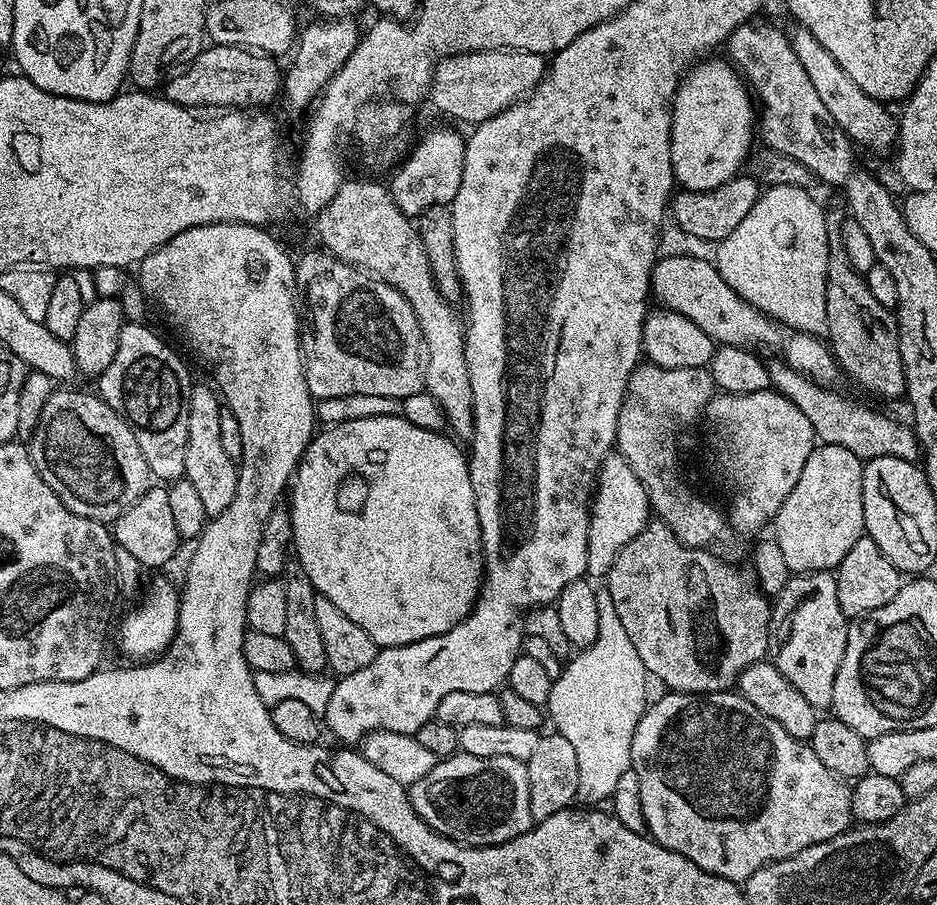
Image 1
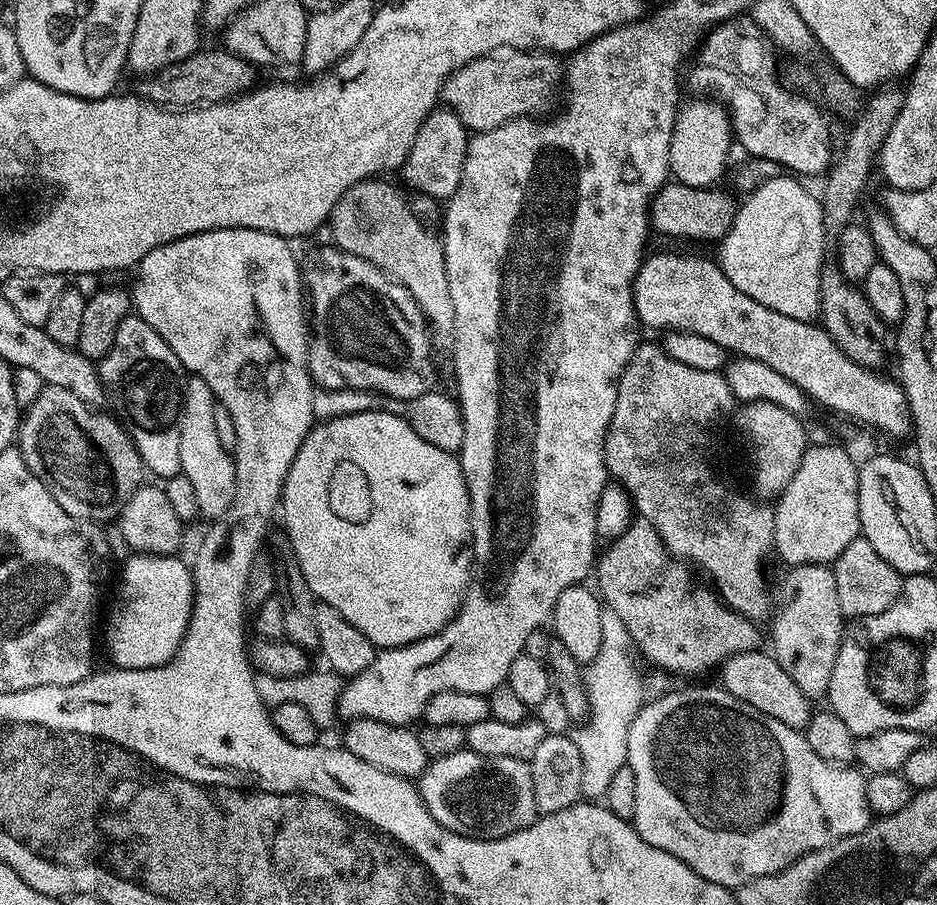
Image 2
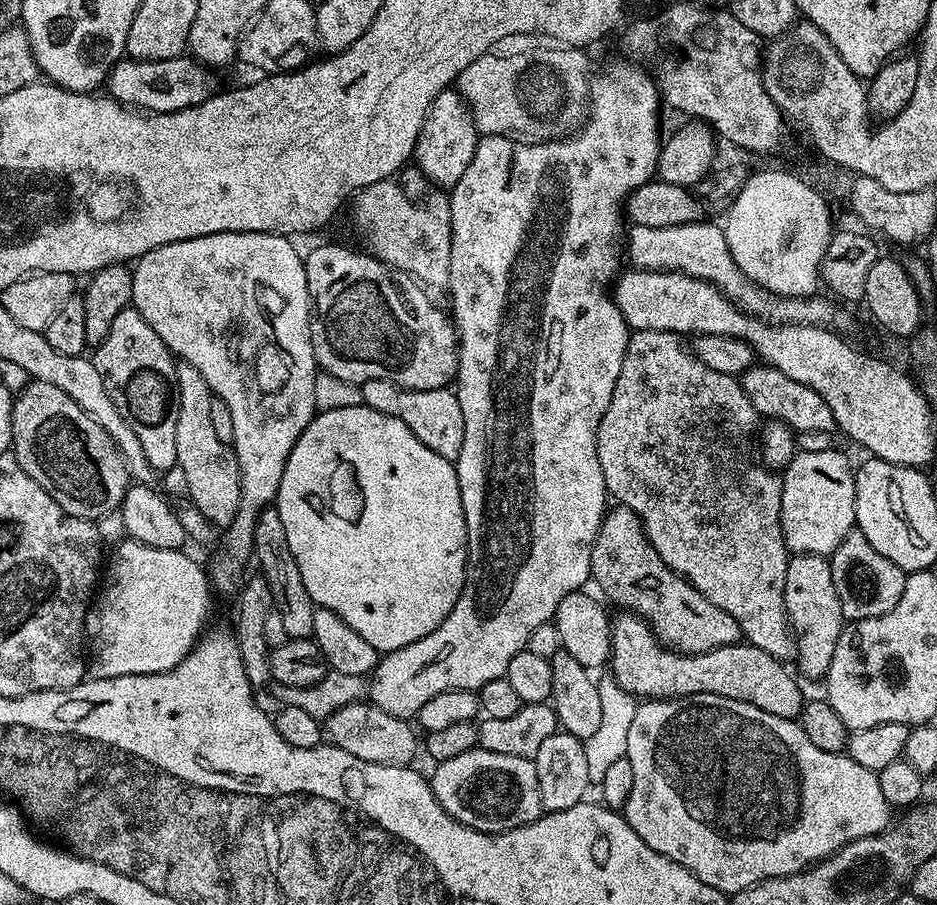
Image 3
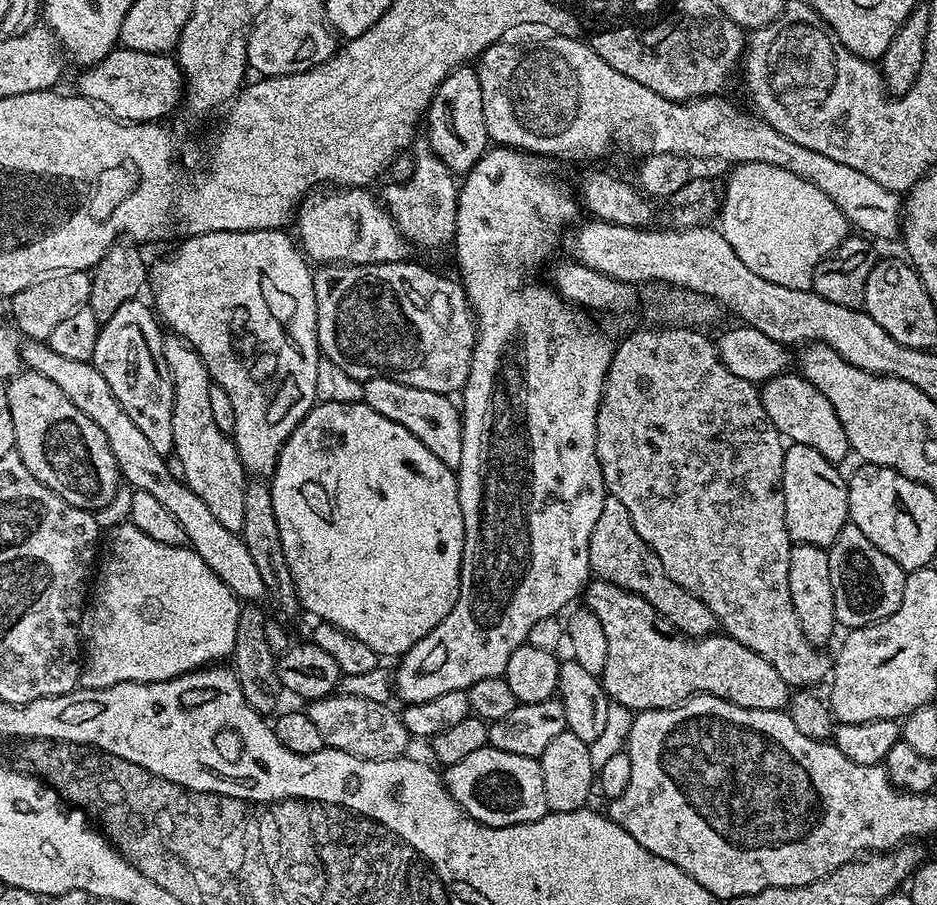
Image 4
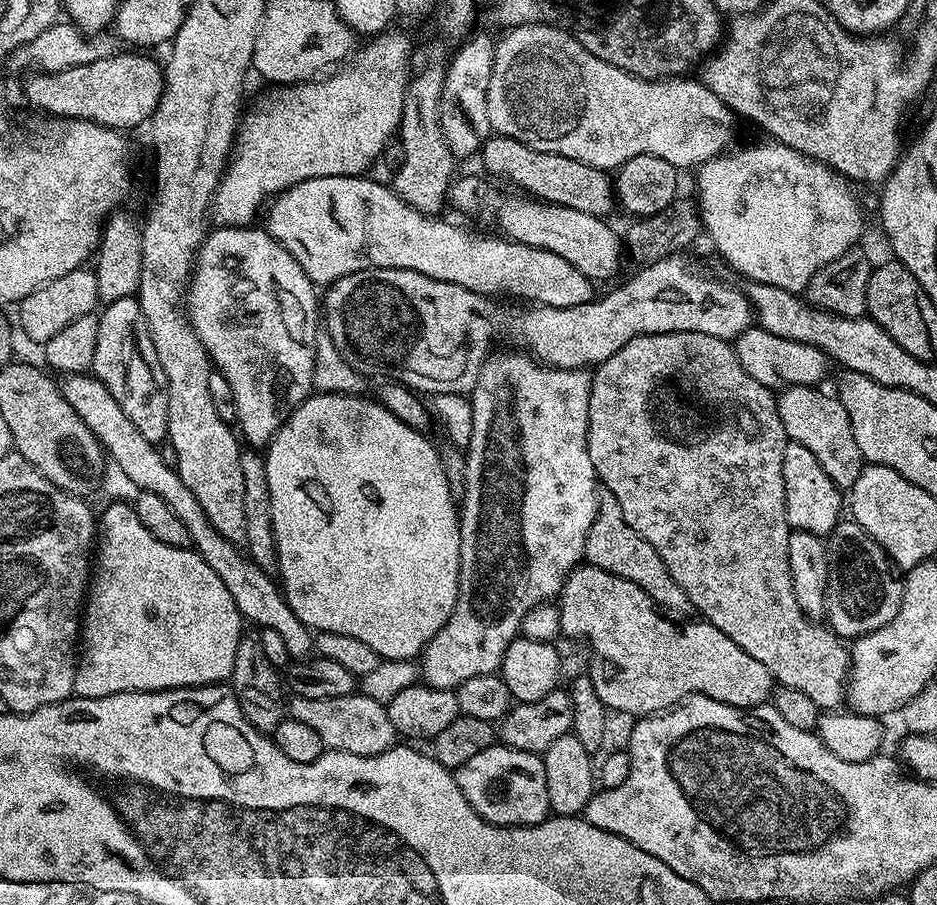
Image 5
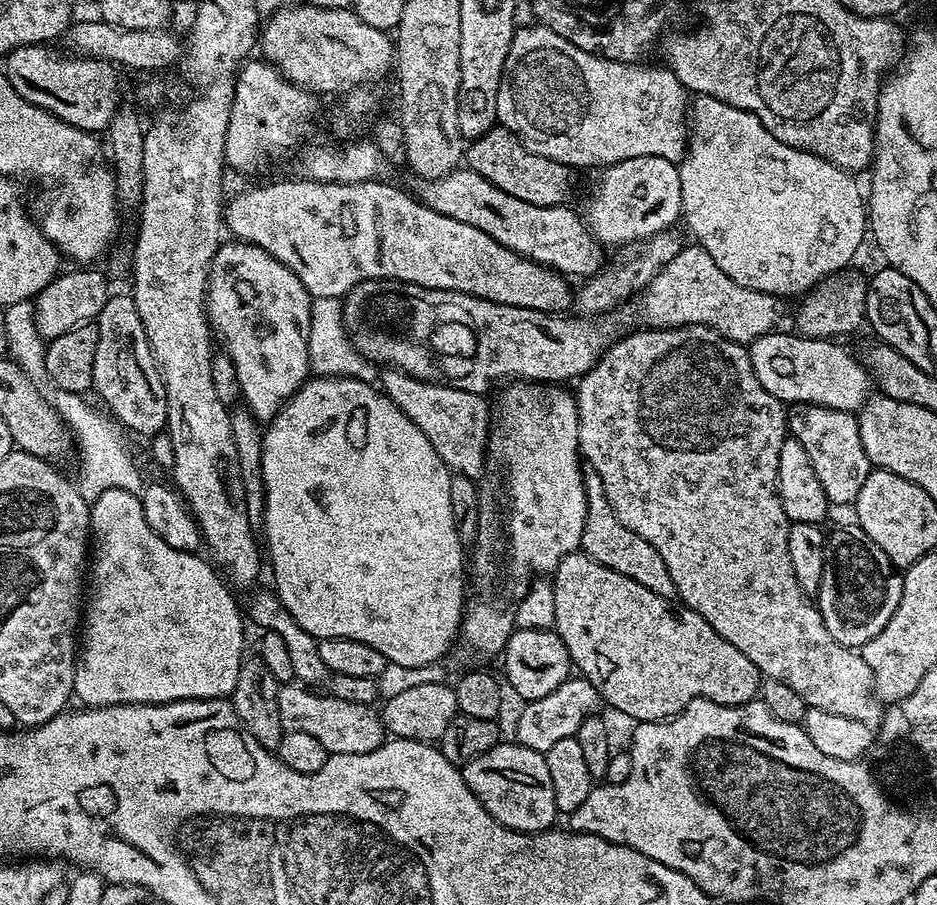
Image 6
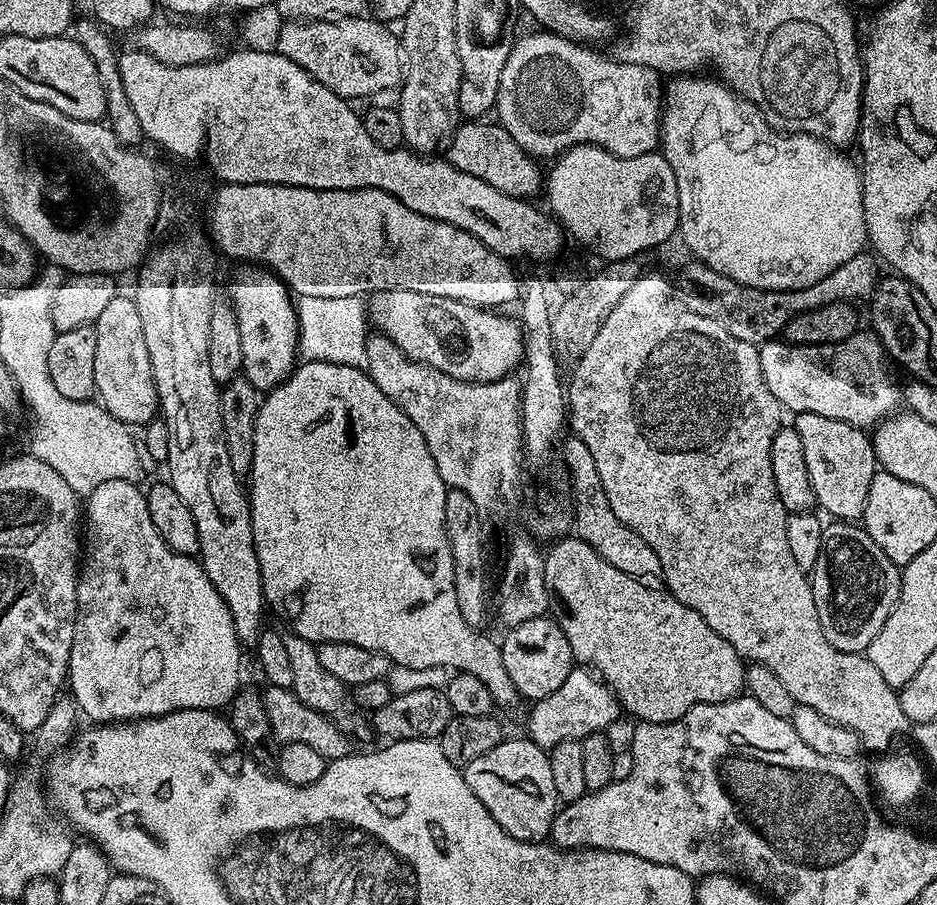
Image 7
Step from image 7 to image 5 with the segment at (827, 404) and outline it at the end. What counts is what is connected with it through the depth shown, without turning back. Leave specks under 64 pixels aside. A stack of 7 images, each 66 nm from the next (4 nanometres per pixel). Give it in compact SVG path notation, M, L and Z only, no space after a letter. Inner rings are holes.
M753 326L743 332L734 341L736 356L742 362L742 370L750 374L750 378L758 378L762 386L773 390L806 386L811 388L819 385L820 379L828 372L829 357L809 344L794 342L790 338L778 338L778 334L770 334L766 329Z

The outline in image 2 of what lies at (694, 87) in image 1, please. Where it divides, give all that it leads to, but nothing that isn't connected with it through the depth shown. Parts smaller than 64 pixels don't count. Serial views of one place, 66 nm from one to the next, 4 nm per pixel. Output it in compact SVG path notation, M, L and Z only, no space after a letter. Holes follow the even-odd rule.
M711 98L693 99L693 104L681 107L670 142L670 162L668 167L675 183L695 184L702 188L713 187L716 180L729 167L728 151L734 148L732 119L723 104Z

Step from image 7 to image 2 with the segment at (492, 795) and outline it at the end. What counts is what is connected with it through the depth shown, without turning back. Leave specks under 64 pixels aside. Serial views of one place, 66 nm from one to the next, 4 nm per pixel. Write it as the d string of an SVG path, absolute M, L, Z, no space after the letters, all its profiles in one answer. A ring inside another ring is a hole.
M467 750L446 754L420 773L418 791L434 822L459 836L497 840L529 828L538 819L532 770L523 760L486 758Z

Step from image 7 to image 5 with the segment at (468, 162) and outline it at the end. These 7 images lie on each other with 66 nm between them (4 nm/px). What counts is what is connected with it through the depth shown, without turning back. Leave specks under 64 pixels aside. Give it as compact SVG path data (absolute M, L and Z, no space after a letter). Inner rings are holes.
M495 134L484 141L483 156L486 171L509 176L524 191L521 193L543 203L582 210L582 214L601 218L611 217L612 207L617 207L613 177L603 168L586 166L586 162L571 160L562 154L539 152L514 138Z

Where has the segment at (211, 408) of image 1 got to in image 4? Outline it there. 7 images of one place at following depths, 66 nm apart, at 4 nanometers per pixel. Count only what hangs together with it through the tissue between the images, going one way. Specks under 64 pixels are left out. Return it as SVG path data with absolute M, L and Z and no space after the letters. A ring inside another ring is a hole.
M175 334L164 336L162 354L174 382L174 446L172 452L183 463L183 481L206 502L206 507L214 513L226 530L242 530L242 518L246 503L246 475L240 455L236 449L235 439L229 433L218 430L210 410L210 386L212 379L208 376L206 366L200 355L185 340Z

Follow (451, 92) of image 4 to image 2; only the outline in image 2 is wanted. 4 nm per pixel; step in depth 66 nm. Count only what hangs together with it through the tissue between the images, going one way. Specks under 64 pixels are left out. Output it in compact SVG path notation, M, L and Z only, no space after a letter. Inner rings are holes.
M447 106L433 108L431 114L422 122L410 154L404 159L402 175L405 182L424 196L433 196L441 202L447 201L454 194L454 190L458 190L458 182L462 182L469 139L470 133L458 118L458 114L454 114Z

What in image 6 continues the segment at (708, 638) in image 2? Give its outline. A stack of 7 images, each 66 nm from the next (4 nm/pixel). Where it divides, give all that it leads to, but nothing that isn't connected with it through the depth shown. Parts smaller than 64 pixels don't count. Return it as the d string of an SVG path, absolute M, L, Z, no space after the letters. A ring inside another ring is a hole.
M591 470L584 473L584 489L586 490L586 524L582 526L582 542L580 548L589 556L610 570L618 570L618 574L626 574L626 578L634 578L634 582L642 582L646 590L654 590L654 594L676 596L676 587L666 570L666 562L662 562L662 554L646 542L646 538L638 538L634 530L622 526L618 522L618 514L614 514L614 506L610 506L610 498L606 498L606 486L602 486L602 478Z

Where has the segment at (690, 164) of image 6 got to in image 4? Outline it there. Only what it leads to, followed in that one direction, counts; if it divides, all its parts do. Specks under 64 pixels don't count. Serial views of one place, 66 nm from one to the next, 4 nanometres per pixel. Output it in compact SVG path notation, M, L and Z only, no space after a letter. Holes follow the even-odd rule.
M766 162L738 164L731 169L728 184L722 188L722 203L718 213L718 227L726 242L734 246L734 254L754 270L754 274L766 278L766 282L778 282L778 286L790 286L790 290L811 289L814 270L850 235L850 225L834 206L834 202L810 182L798 178L782 166Z

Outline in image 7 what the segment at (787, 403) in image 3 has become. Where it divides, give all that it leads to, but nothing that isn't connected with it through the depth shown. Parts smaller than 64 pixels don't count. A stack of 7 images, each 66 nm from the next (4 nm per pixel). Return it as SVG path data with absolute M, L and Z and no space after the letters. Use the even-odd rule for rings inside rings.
M809 412L795 413L794 427L798 430L798 438L802 438L802 455L806 457L806 470L810 474L810 486L814 486L816 504L824 507L833 521L859 521L864 514L866 494L870 494L870 482L874 482L878 471L871 435L865 429L850 426L850 422L838 422L838 418Z

